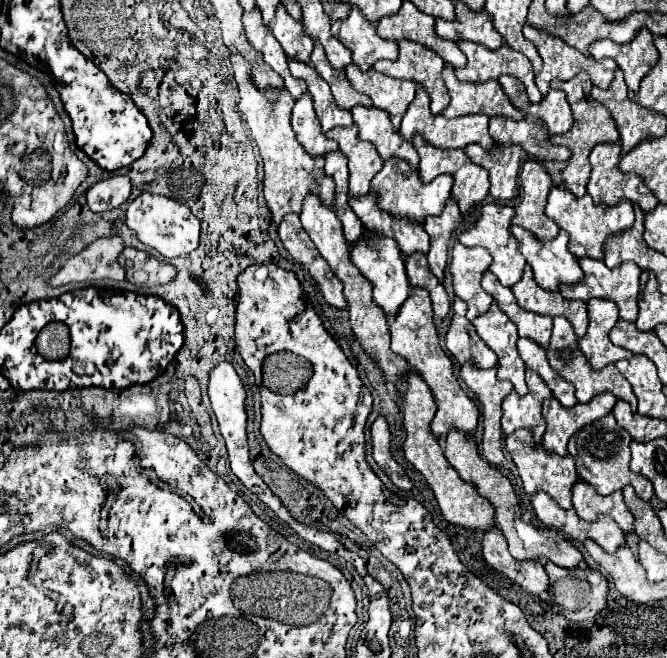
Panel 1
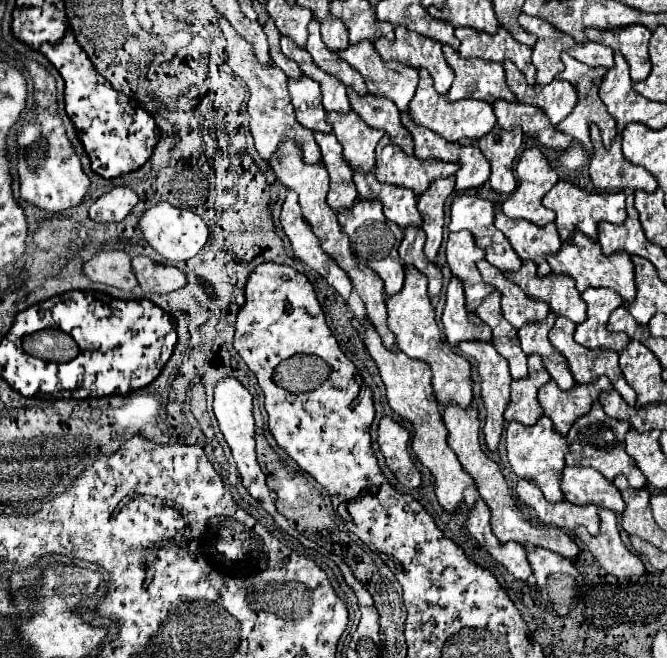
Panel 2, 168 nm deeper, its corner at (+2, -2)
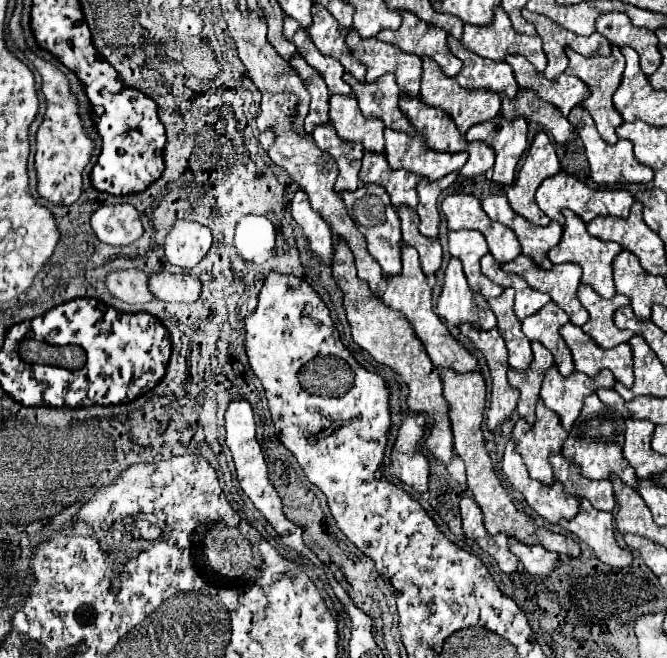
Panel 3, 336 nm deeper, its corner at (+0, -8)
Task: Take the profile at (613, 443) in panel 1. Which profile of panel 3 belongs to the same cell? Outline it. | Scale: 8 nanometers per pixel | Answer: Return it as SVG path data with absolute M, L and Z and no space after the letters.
M596 394L594 396L588 396L586 402L584 402L584 408L582 408L582 414L574 422L574 426L570 430L570 436L564 440L562 456L570 458L580 468L580 474L586 476L586 478L602 480L602 478L608 478L604 474L616 474L630 488L636 488L638 486L636 472L626 462L626 458L622 454L624 430L626 430L626 420L614 408L602 404Z

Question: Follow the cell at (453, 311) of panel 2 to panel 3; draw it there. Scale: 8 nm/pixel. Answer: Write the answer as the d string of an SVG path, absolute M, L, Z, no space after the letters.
M450 258L446 268L444 290L438 300L438 314L454 326L464 322L478 330L492 330L496 326L496 316L490 312L488 302L468 288L462 264L454 258Z

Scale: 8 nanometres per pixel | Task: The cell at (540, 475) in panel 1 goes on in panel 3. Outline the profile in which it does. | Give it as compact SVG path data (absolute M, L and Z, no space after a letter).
M540 400L536 404L534 426L531 428L520 418L514 426L512 436L516 439L516 452L520 452L520 456L524 458L530 476L546 486L552 486L554 476L548 458L562 452L562 444L568 438L568 432L560 426L556 412L548 410Z

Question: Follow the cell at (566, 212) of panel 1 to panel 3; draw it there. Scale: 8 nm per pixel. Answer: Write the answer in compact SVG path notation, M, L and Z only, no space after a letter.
M560 172L548 180L544 180L536 192L536 204L540 206L540 210L554 222L564 226L564 214L562 210L572 210L574 214L578 214L584 222L590 222L598 216L618 216L624 218L628 216L630 206L634 204L634 196L628 190L594 190L590 186L586 186L584 182L580 182L576 176Z

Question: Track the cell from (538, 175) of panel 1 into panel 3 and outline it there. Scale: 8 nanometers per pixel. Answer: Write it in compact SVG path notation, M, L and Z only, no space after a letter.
M538 132L526 154L524 166L518 172L518 178L506 192L512 210L536 226L548 226L550 218L536 206L534 194L546 178L556 176L558 172L560 162L554 146L550 144L550 138L544 132Z

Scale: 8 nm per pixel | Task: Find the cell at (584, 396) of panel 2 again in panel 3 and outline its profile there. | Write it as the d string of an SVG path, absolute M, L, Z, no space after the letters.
M556 366L546 372L540 398L544 406L554 410L560 416L560 424L564 430L570 430L574 420L580 416L586 396L594 394L598 388L614 388L616 380L610 370L602 370L598 376L588 378L580 372L574 372L568 378L562 378Z

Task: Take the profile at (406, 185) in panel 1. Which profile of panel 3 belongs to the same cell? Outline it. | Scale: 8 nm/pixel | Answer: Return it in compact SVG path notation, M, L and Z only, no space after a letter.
M390 128L384 130L386 138L386 160L392 170L408 170L420 178L428 180L438 180L444 178L450 172L458 172L466 164L466 154L446 154L446 152L426 152L422 148L422 140L418 140L418 134L414 136L402 136L402 132L394 132Z

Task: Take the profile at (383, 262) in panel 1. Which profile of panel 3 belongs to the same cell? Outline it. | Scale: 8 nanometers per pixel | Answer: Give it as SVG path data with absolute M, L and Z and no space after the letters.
M364 184L356 192L342 192L344 206L348 210L348 216L354 220L362 236L366 238L366 246L370 256L382 266L384 276L398 276L402 272L402 232L400 232L400 218L396 208L390 204L390 196L384 188L378 188L376 184Z

